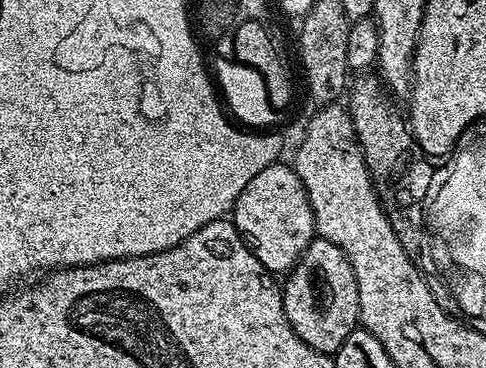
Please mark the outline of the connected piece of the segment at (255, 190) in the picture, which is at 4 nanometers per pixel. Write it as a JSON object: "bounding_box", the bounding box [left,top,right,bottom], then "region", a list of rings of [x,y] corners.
{"bounding_box":[231,161,317,273],"region":[[[285,161],[267,165],[267,169],[255,173],[255,177],[247,181],[247,189],[239,193],[231,218],[251,253],[255,253],[261,264],[274,273],[288,273],[297,264],[317,229],[307,189],[303,181],[299,181],[297,172]]]}

